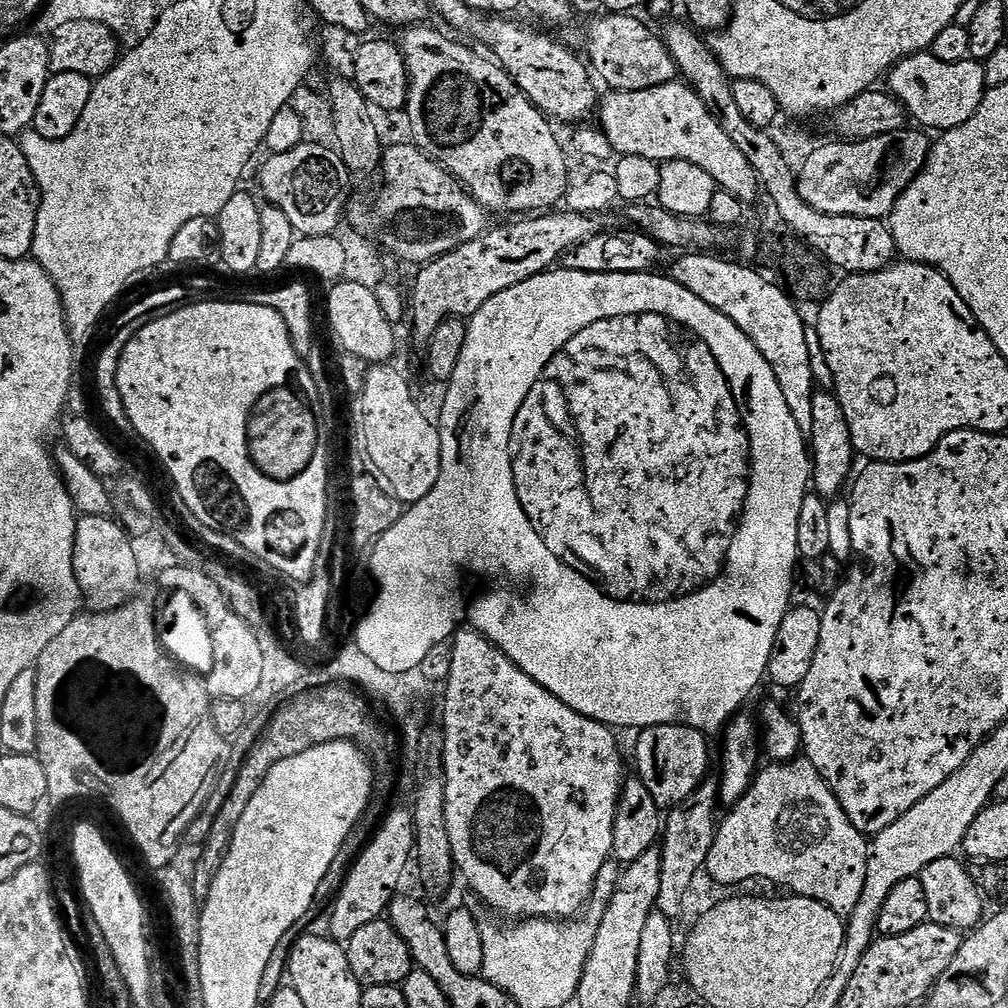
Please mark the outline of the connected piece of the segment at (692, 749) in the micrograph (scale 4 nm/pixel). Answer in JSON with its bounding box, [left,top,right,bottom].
[635,724,709,810]

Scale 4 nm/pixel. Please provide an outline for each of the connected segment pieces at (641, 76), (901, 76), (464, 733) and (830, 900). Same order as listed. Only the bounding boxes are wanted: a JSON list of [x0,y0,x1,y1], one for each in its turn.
[[588,14,678,92],[886,50,989,134],[442,626,626,920],[707,758,870,918]]

